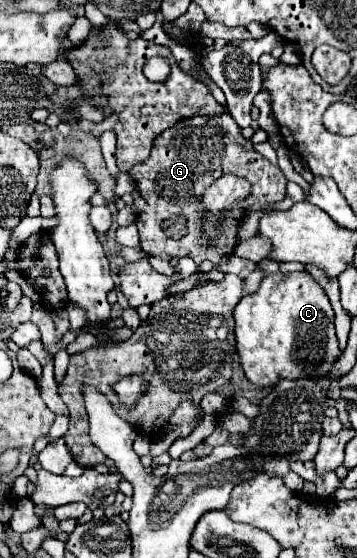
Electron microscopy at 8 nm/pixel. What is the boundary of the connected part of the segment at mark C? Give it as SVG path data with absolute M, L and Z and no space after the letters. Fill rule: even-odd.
M307 272L269 274L255 294L241 298L235 306L235 340L245 378L263 388L283 378L319 380L341 356L329 298Z

